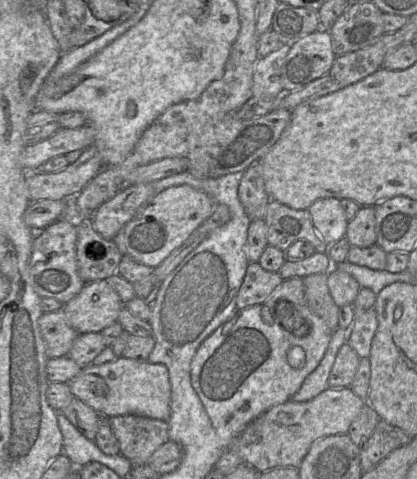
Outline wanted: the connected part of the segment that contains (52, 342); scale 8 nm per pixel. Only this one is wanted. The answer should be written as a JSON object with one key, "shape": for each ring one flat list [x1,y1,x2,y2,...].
{"shape":[[63,310,44,312,38,323,45,341,47,356,49,358,67,356,79,333,71,326,65,312]]}

